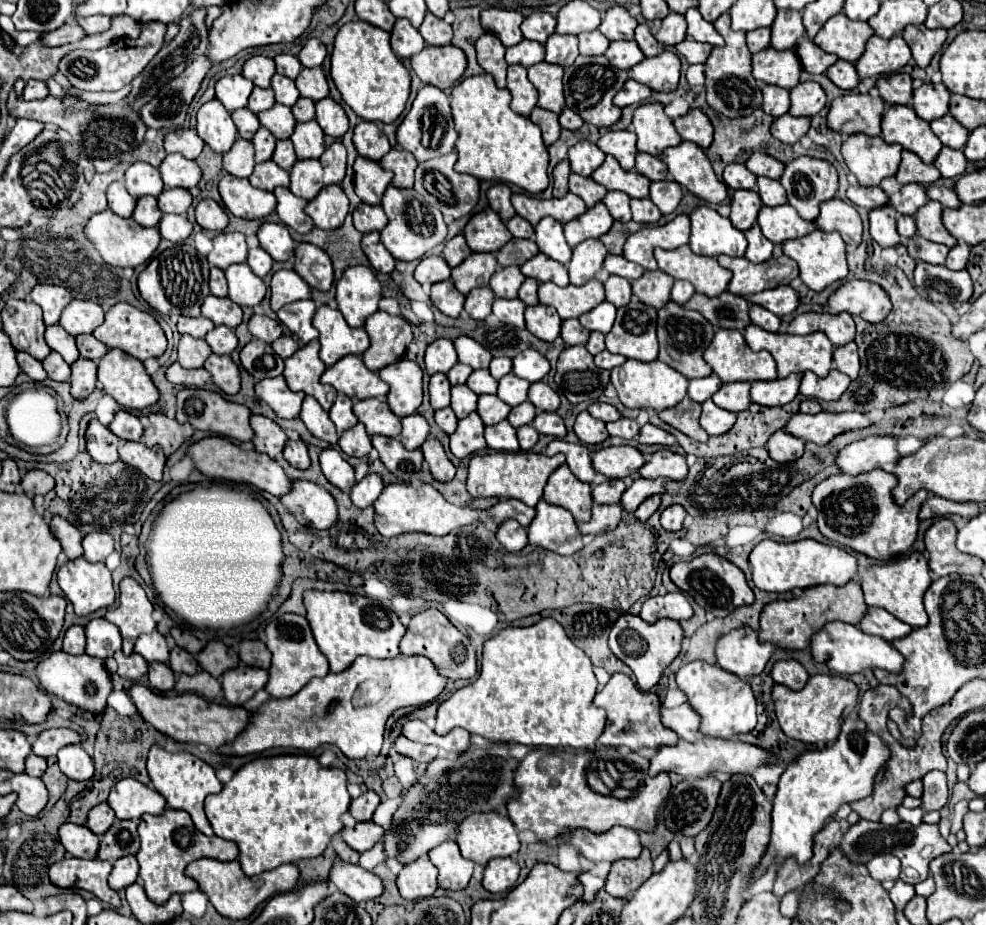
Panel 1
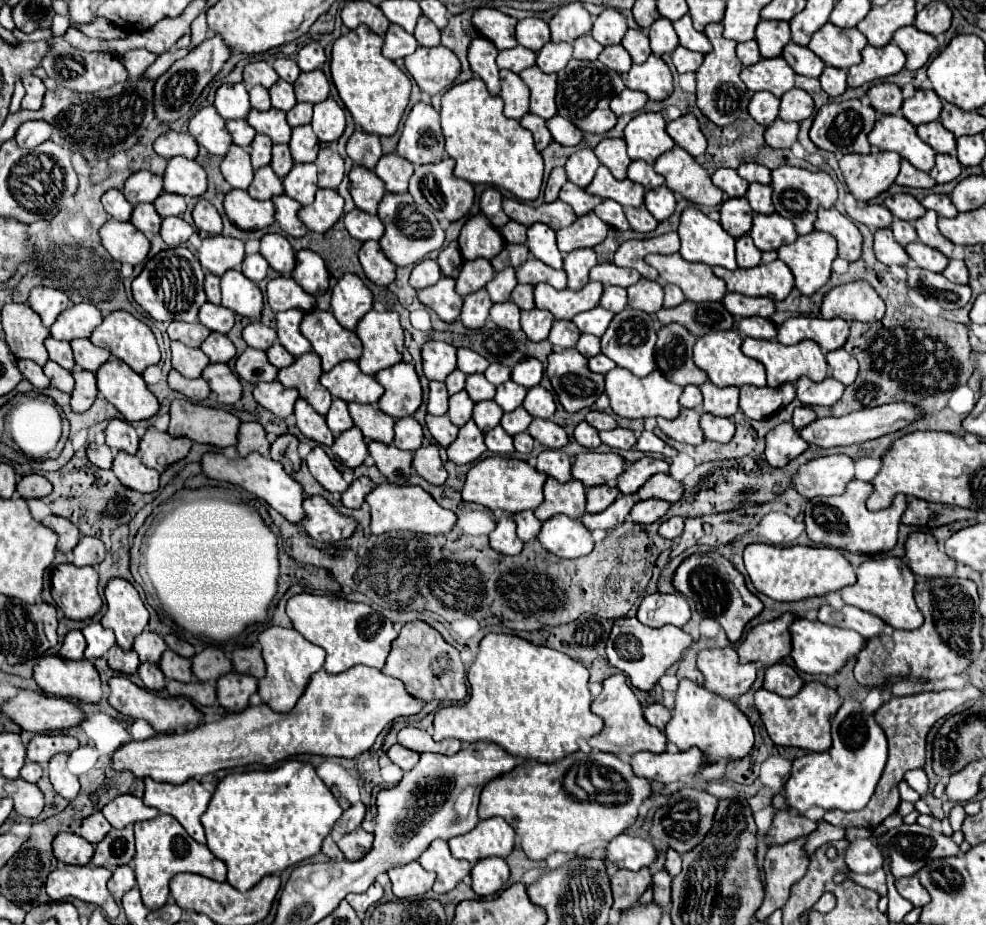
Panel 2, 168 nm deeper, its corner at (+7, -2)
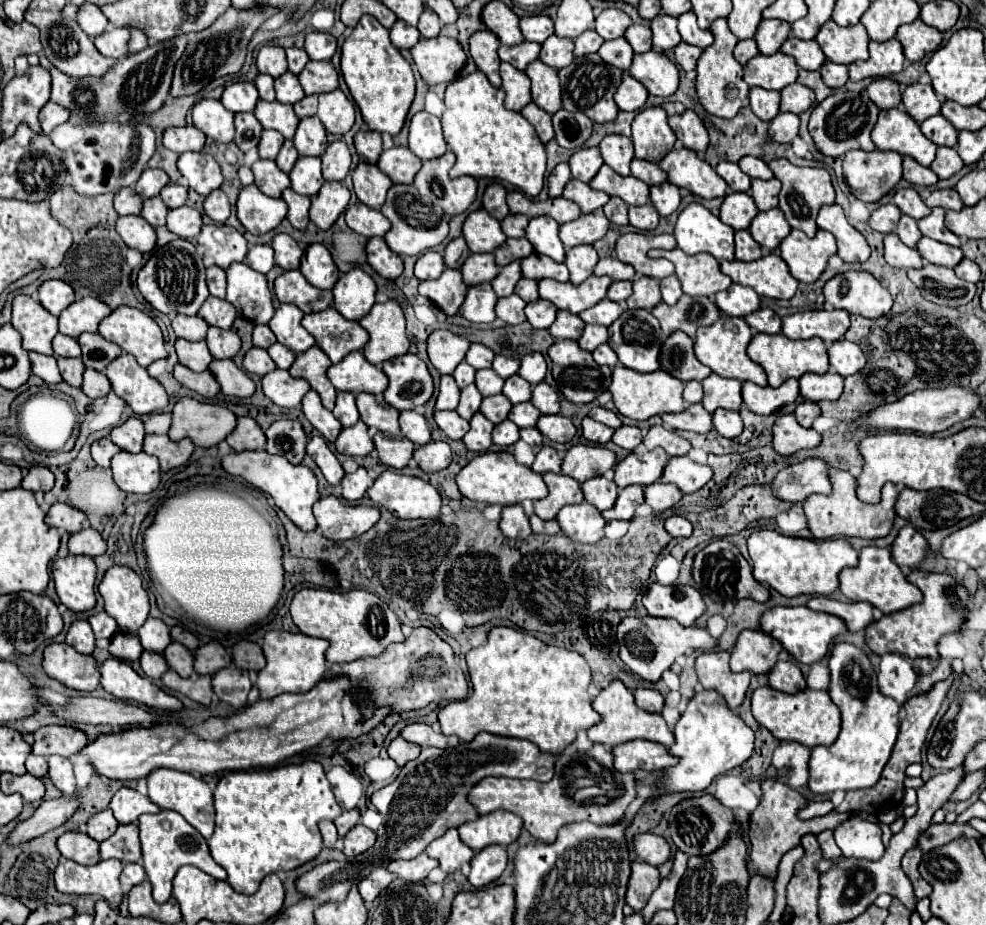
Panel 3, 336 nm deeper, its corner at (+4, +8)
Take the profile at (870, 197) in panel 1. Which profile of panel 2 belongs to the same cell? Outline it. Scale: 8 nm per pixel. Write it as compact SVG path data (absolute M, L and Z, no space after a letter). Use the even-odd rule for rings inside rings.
M857 205L853 209L849 209L849 217L857 223L863 223L871 229L885 229L891 225L893 215L887 207L883 205Z

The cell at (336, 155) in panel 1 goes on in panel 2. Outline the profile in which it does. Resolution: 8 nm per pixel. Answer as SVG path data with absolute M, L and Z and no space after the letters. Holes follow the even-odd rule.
M325 147L319 151L315 165L319 167L319 187L337 189L343 179L343 157L331 147Z

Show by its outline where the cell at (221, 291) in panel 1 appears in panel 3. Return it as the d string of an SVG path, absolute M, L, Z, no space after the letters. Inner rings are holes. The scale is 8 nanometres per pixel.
M212 265L206 271L208 271L208 289L210 289L210 295L224 297L224 293L226 293L226 273L224 273L224 269Z

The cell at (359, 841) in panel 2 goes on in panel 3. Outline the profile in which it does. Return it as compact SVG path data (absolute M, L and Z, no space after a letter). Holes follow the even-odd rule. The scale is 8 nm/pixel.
M358 823L344 837L344 855L356 857L356 855L368 851L374 845L374 841L376 841L376 833L370 831L368 827L364 827L362 823Z

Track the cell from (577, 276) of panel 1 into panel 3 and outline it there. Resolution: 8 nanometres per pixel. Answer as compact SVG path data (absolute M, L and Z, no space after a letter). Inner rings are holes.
M578 245L566 251L566 267L570 271L570 281L572 283L582 283L586 277L592 275L592 269L598 261L598 255L592 245Z

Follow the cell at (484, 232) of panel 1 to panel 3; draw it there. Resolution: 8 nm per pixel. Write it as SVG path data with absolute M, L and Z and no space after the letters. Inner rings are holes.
M478 209L464 221L464 239L472 253L484 253L498 249L506 241L506 235L498 219L490 217L486 209Z

